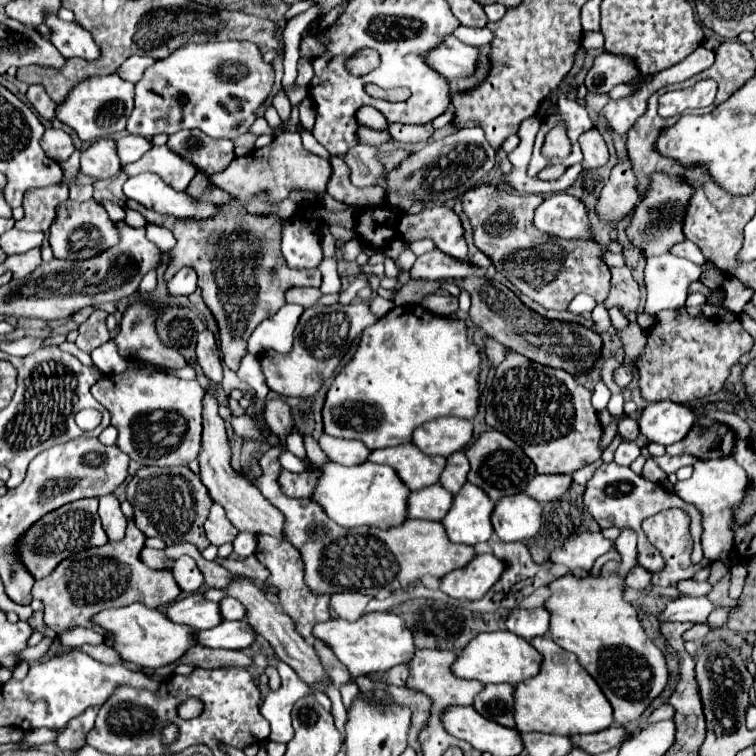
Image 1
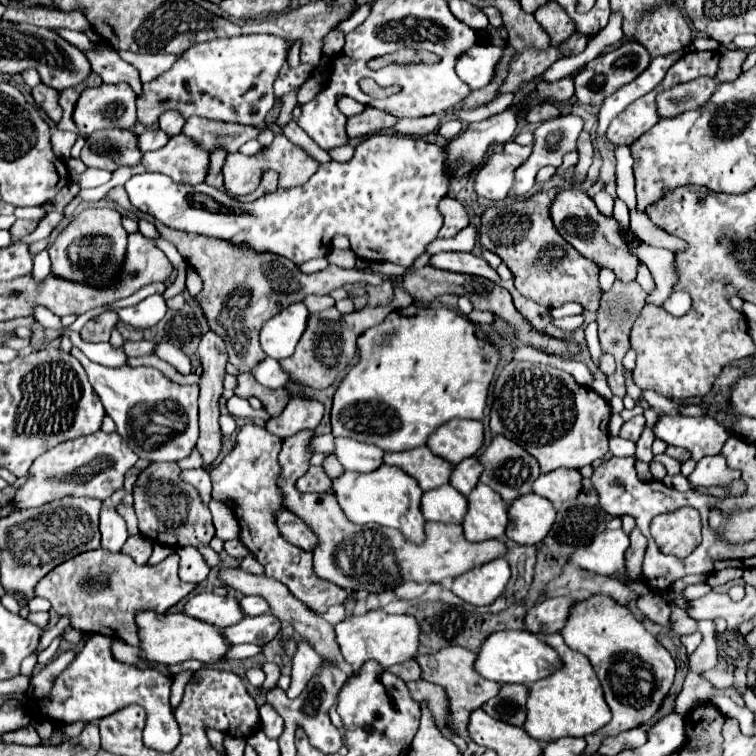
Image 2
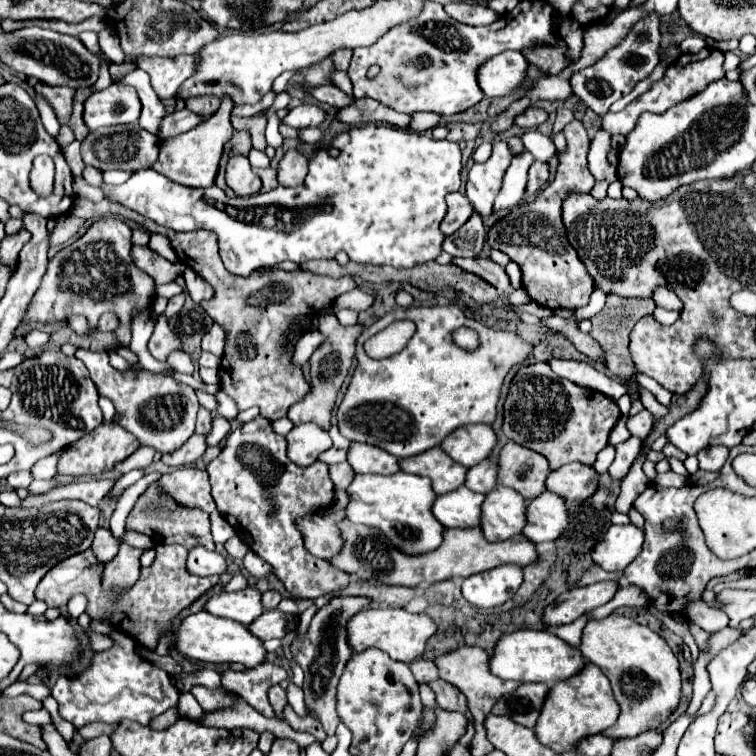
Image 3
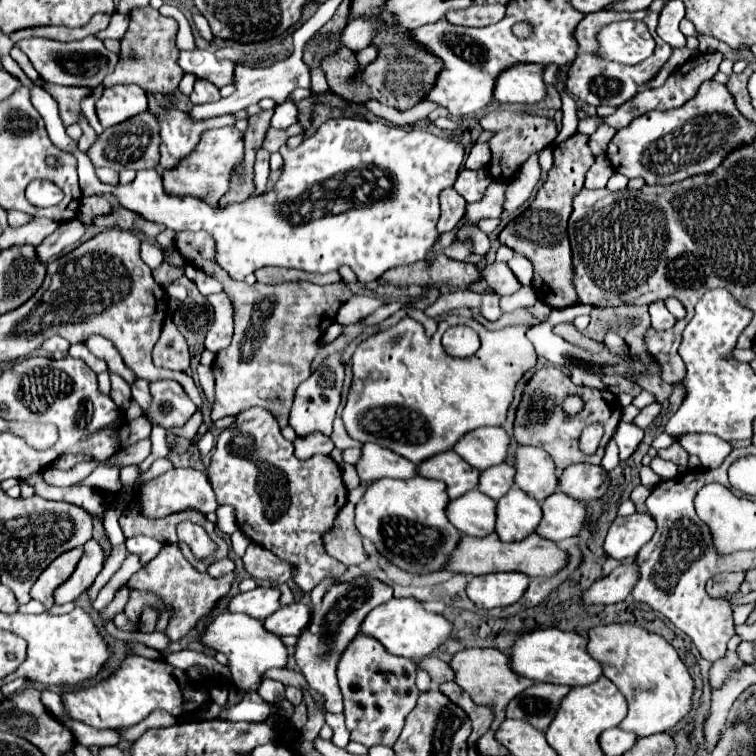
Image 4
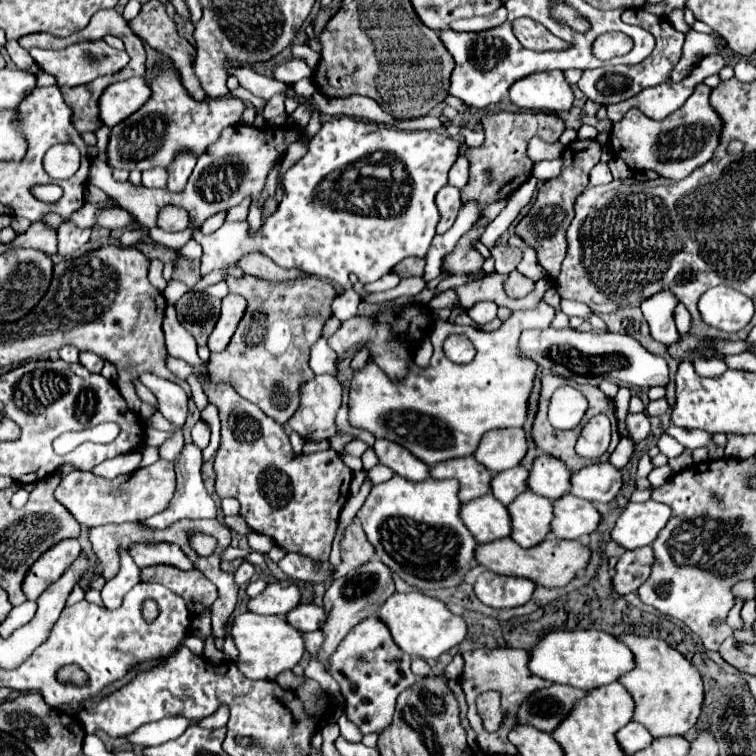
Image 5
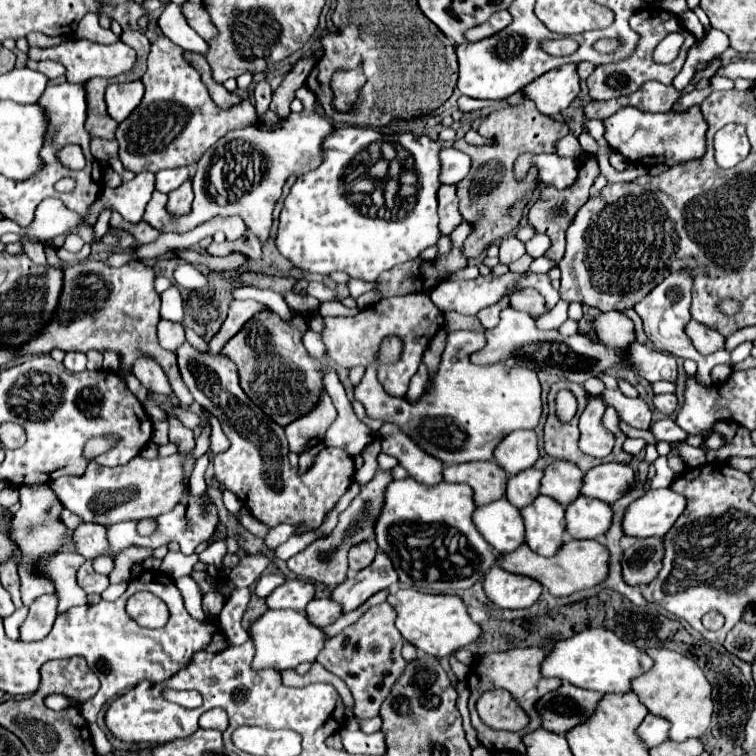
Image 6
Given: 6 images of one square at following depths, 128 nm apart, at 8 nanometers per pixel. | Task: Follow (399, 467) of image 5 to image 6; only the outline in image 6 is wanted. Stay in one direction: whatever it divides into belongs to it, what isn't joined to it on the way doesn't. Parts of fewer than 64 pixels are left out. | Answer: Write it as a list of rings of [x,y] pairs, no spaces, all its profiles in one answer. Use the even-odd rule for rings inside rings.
[[[384,424],[378,434],[382,442],[382,452],[394,456],[398,464],[406,468],[410,478],[428,486],[442,480],[442,464],[438,460],[432,460],[432,456],[428,456],[426,452],[420,452],[420,448],[416,448],[416,444],[408,440],[408,436],[402,436],[402,432],[394,424]]]

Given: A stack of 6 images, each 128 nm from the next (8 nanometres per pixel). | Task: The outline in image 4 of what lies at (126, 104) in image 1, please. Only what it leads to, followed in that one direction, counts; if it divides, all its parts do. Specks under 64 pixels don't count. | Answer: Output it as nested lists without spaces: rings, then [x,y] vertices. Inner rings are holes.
[[[136,84],[104,88],[102,96],[96,100],[96,116],[104,128],[116,126],[146,110],[148,110],[146,92]]]

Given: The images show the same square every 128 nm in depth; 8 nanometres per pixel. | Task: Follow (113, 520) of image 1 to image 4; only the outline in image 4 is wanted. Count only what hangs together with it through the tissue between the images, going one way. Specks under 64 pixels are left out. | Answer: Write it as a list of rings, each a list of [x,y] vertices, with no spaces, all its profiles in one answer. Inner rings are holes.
[[[94,538],[84,544],[84,556],[76,568],[76,572],[62,584],[62,588],[56,588],[56,604],[66,604],[74,602],[100,574],[102,564],[106,560],[106,552],[100,542]]]

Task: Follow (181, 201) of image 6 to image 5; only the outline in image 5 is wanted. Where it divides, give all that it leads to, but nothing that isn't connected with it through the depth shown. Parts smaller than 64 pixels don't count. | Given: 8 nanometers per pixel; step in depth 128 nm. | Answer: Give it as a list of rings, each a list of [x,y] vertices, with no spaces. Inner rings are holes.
[[[182,150],[176,154],[174,162],[170,166],[166,166],[166,172],[168,172],[168,190],[182,190],[192,168],[196,164],[196,156],[194,152],[188,152],[188,150]]]

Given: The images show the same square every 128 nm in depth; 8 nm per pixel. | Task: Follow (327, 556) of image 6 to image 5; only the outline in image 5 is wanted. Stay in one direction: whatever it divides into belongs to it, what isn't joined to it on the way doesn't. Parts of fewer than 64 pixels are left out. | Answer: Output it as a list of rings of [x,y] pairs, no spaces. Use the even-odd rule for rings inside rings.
[[[286,554],[280,562],[278,562],[280,570],[294,578],[294,580],[304,580],[304,582],[330,582],[332,580],[332,572],[330,566],[324,566],[320,572],[316,572],[312,560],[308,560],[306,556],[300,554]]]

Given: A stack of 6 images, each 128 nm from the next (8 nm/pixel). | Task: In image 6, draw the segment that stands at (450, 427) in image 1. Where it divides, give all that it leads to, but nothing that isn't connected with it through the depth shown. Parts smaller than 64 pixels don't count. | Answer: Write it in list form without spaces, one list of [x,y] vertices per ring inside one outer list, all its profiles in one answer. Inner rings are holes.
[[[516,430],[502,438],[494,450],[494,462],[504,472],[514,474],[530,468],[538,460],[538,440],[534,430]]]

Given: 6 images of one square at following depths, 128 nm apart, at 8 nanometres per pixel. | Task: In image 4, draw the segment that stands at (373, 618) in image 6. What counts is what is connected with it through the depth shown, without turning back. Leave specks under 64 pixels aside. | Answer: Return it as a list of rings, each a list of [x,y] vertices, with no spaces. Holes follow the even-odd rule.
[[[356,636],[338,664],[338,684],[344,696],[346,726],[354,742],[372,746],[394,746],[404,728],[406,716],[420,696],[416,688],[416,664],[408,658],[384,652],[384,646],[368,636]]]

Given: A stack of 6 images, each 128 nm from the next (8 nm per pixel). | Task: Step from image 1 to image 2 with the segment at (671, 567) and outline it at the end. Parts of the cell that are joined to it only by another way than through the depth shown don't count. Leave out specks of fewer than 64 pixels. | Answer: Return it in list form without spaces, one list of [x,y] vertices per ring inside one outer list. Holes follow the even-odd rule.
[[[678,508],[650,522],[650,532],[658,548],[680,560],[700,544],[700,528],[700,514],[694,508]]]

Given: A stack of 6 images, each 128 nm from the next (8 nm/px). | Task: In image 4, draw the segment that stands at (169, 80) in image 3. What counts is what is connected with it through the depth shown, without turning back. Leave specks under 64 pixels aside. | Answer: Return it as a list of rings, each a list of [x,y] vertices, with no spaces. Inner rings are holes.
[[[190,50],[182,52],[178,58],[178,66],[184,74],[194,74],[196,78],[206,78],[218,88],[224,84],[232,84],[234,80],[234,68],[232,64],[218,62],[214,52],[210,50]]]

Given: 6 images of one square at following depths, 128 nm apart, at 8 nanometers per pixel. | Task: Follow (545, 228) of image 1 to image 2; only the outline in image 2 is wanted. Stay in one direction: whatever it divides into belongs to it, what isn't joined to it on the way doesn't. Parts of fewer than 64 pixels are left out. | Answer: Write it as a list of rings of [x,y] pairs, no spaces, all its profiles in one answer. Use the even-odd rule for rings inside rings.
[[[562,190],[556,194],[552,206],[550,206],[550,218],[558,230],[558,234],[570,242],[580,254],[594,260],[598,266],[608,266],[616,272],[616,278],[628,282],[636,278],[638,258],[628,254],[628,248],[624,246],[624,240],[620,240],[618,222],[614,218],[604,218],[598,210],[594,200],[580,192],[580,190]]]

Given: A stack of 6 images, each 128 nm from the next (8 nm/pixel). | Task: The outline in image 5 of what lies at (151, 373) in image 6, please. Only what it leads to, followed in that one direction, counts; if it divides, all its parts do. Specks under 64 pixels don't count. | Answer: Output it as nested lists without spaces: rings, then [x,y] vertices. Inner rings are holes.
[[[152,374],[140,376],[140,382],[146,388],[150,388],[150,392],[156,396],[156,400],[158,400],[156,408],[166,420],[170,420],[176,426],[182,426],[186,422],[188,396],[178,384],[164,380],[164,378],[158,378],[158,376],[152,376]]]

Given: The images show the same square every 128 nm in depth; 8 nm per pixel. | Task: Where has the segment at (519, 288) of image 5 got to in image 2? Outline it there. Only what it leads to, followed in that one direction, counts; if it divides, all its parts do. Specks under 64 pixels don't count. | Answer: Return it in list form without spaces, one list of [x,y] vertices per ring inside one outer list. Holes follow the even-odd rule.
[[[438,252],[428,262],[434,268],[448,270],[448,272],[460,272],[460,274],[472,274],[472,276],[484,276],[492,282],[498,282],[498,274],[494,268],[488,266],[488,262],[480,256],[474,256],[470,252]]]

